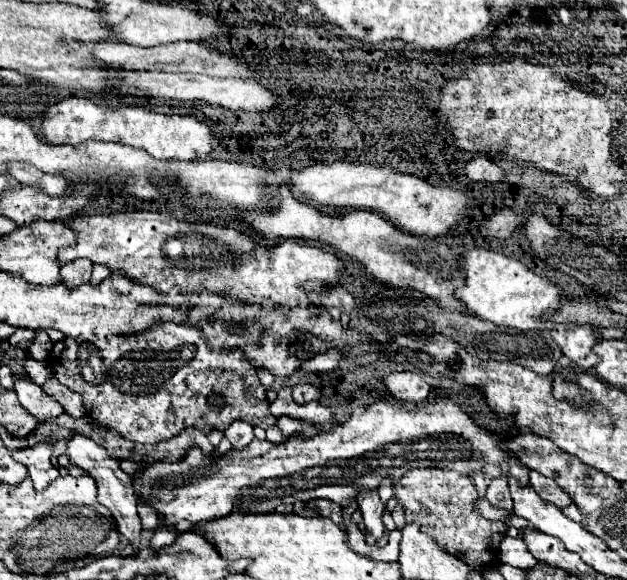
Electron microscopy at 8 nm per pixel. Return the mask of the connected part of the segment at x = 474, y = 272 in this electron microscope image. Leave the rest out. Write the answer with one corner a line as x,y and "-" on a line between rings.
484,248
470,250
462,258
460,266
464,270
466,284
462,288
456,288
454,296
478,318
498,326
510,326
518,330
552,330
558,326
562,328
562,332
566,332
568,328
566,324
552,324
542,320
542,314
548,308
550,310
560,308
560,298
564,296
562,290
556,288
552,280
534,274
518,260
506,258
500,252
484,250

